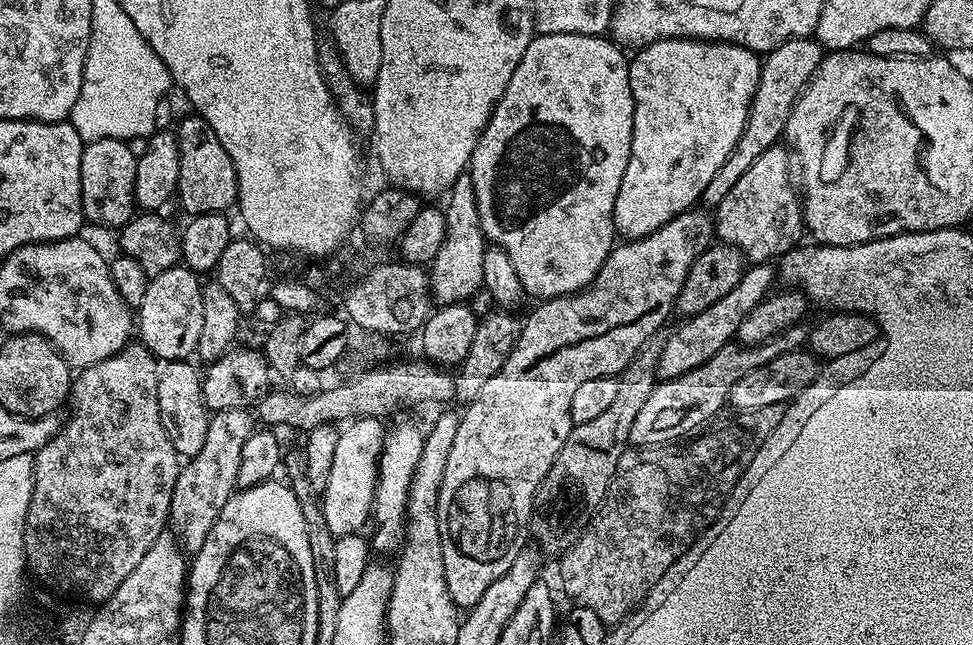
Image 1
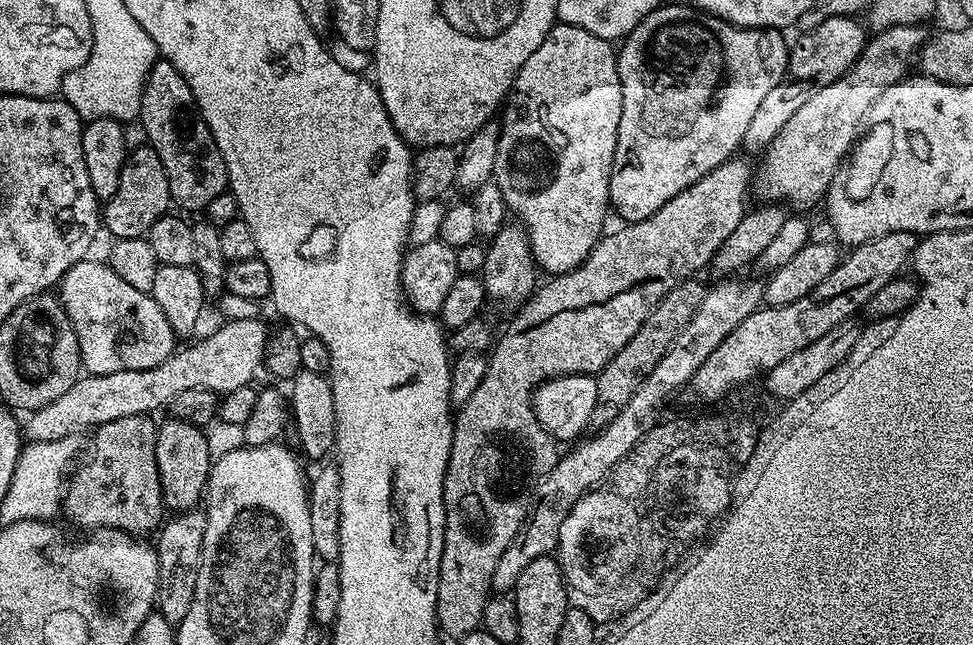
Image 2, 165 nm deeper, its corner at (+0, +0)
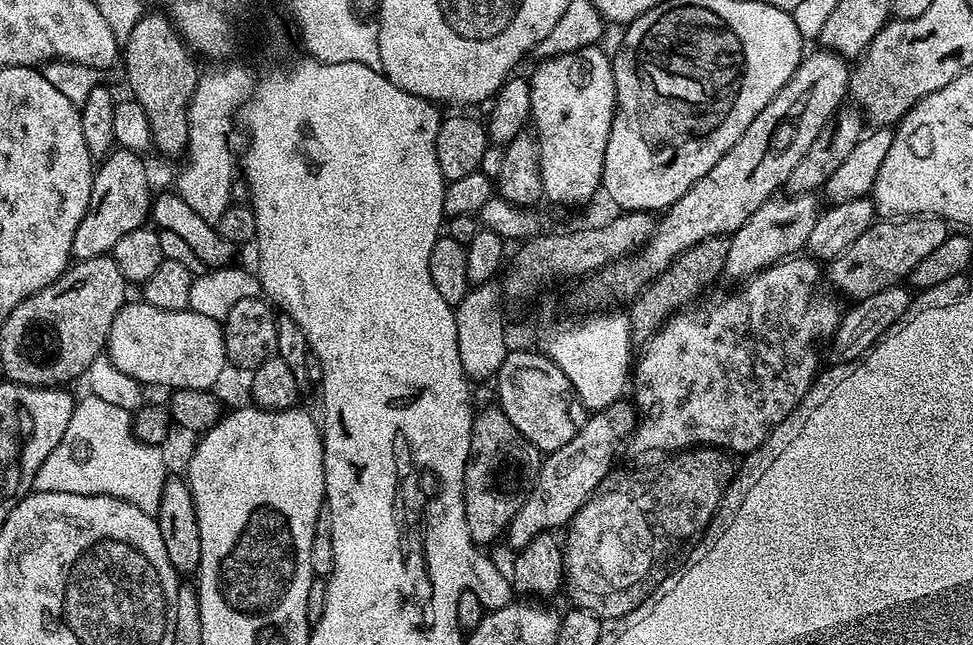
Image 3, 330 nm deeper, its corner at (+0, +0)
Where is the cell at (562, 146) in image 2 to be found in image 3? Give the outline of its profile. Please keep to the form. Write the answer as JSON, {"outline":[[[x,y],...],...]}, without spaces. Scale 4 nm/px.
{"outline":[[[593,46],[579,48],[570,54],[554,56],[550,60],[539,61],[535,66],[536,73],[530,76],[530,117],[531,127],[534,129],[536,140],[540,143],[540,173],[542,174],[542,186],[544,187],[544,200],[552,204],[584,204],[595,192],[601,191],[602,166],[606,158],[606,142],[610,142],[610,126],[616,113],[616,87],[614,86],[614,74],[612,73],[612,60],[603,52],[603,47]]]}

